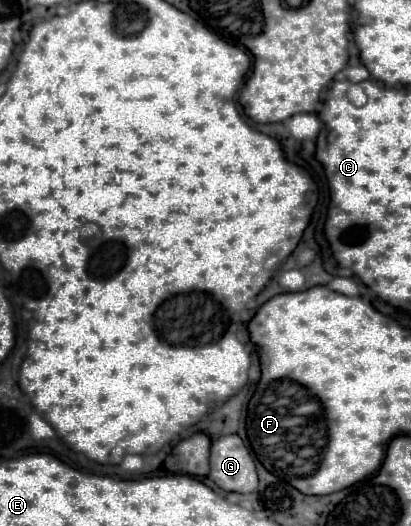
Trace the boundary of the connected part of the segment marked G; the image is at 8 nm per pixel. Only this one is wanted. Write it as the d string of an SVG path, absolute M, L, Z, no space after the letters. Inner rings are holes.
M238 434L212 442L210 480L228 492L254 492L258 486L256 464Z

